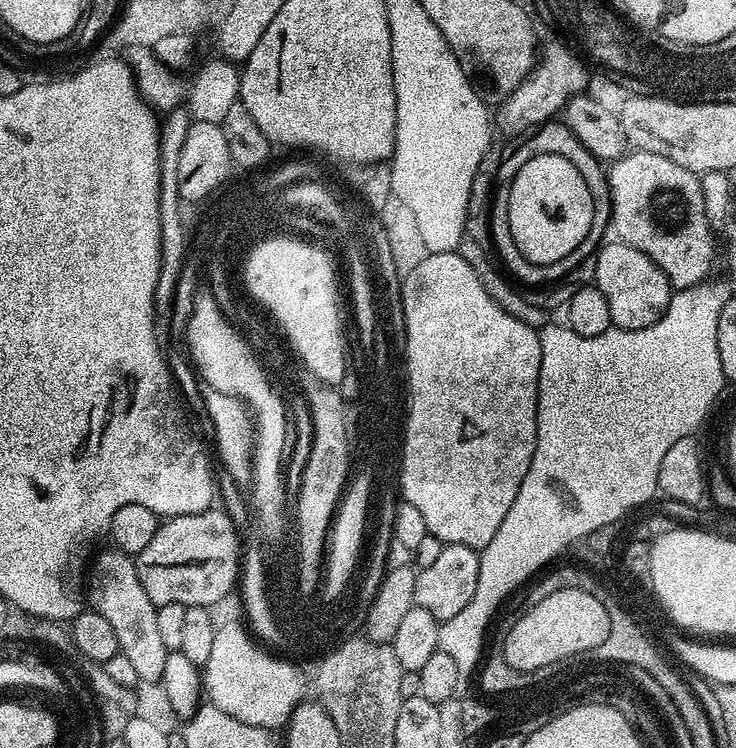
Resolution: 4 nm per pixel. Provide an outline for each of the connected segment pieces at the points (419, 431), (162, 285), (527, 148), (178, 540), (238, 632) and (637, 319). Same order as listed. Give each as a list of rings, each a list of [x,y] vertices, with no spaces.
[[[459,251],[430,252],[424,257],[408,276],[403,277],[401,286],[401,304],[405,310],[405,338],[407,340],[406,355],[408,366],[406,372],[410,376],[410,426],[408,427],[408,452],[402,462],[402,480],[398,485],[402,499],[410,502],[422,513],[428,527],[428,535],[437,536],[445,544],[461,544],[482,550],[498,534],[498,526],[502,526],[502,518],[510,514],[510,506],[514,506],[514,498],[518,498],[518,490],[522,486],[522,478],[530,470],[530,462],[534,458],[534,450],[538,442],[538,390],[540,389],[540,367],[542,366],[542,346],[540,333],[535,328],[526,326],[526,322],[518,322],[482,286],[478,274],[462,258]]]
[[[177,106],[171,109],[161,121],[160,125],[160,190],[159,190],[159,218],[160,237],[162,238],[162,258],[158,276],[158,285],[155,287],[155,308],[157,315],[164,316],[172,306],[172,300],[176,292],[176,284],[180,278],[182,262],[186,260],[188,250],[188,236],[184,234],[180,207],[182,201],[178,194],[178,163],[182,154],[183,143],[186,142],[186,132],[189,129],[192,118],[183,107]]]
[[[560,120],[547,121],[539,125],[532,133],[529,133],[505,159],[497,163],[494,176],[496,180],[502,177],[506,170],[515,172],[524,160],[528,158],[536,158],[541,154],[558,154],[560,157],[569,158],[570,162],[577,167],[578,172],[582,174],[585,179],[585,185],[589,188],[590,198],[594,204],[594,213],[591,218],[591,226],[585,229],[584,234],[576,244],[569,248],[568,252],[564,252],[563,256],[558,257],[560,261],[560,273],[563,277],[567,277],[580,262],[588,259],[597,251],[597,248],[603,243],[605,239],[604,232],[609,229],[612,216],[612,196],[609,190],[607,171],[603,163],[597,159],[596,156],[590,154],[588,150],[580,142],[576,136],[568,128],[567,124]]]
[[[213,506],[205,512],[173,516],[165,519],[160,528],[150,538],[146,550],[134,557],[137,566],[139,582],[150,596],[152,603],[157,606],[168,603],[180,603],[184,607],[202,606],[208,608],[216,604],[228,591],[235,589],[238,584],[238,573],[242,568],[242,547],[236,541],[238,528],[223,507]]]
[[[228,620],[225,624],[217,623],[210,658],[206,658],[206,662],[202,665],[203,695],[209,705],[217,707],[218,710],[222,710],[230,718],[238,719],[239,722],[271,730],[283,729],[292,716],[292,711],[305,699],[304,672],[296,665],[299,663],[281,658],[269,651],[267,647],[261,646],[254,639],[253,633],[241,621],[240,624],[236,620]]]
[[[623,242],[615,243],[605,243],[595,253],[594,283],[602,290],[602,294],[606,294],[606,303],[610,305],[610,318],[615,327],[642,330],[662,318],[668,303],[672,301],[674,289],[667,274],[645,252]]]

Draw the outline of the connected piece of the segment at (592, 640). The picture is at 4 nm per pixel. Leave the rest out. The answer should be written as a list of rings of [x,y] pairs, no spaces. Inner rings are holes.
[[[582,589],[558,590],[550,598],[521,611],[518,622],[509,632],[503,633],[504,661],[514,666],[517,674],[530,674],[550,662],[562,662],[562,658],[577,656],[606,643],[610,633],[610,618],[605,601],[595,592]]]

